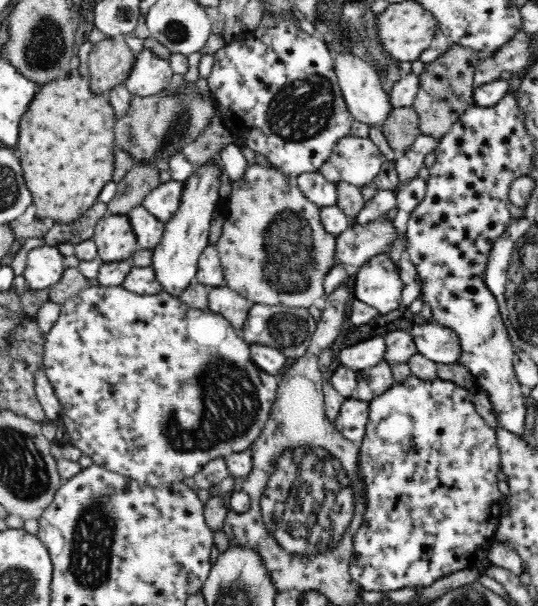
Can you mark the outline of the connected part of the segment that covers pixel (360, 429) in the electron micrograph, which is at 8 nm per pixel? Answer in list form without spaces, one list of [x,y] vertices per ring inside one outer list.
[[[351,397],[342,404],[340,413],[334,421],[334,427],[350,442],[359,444],[364,440],[369,419],[369,404]]]

